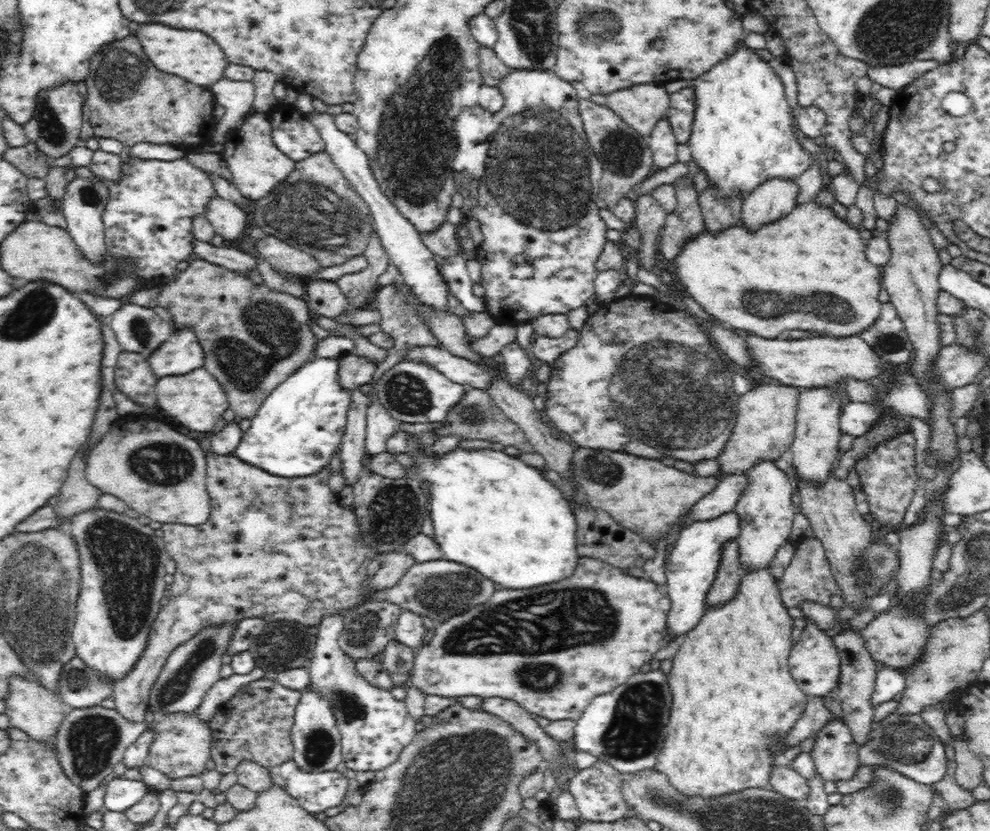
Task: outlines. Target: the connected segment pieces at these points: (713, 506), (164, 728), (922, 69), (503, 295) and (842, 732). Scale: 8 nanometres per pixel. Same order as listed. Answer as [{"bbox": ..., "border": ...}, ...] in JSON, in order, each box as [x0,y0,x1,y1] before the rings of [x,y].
[{"bbox":[694,475,748,521],"border":[[[728,475],[720,479],[712,492],[703,496],[694,505],[694,518],[699,521],[708,521],[719,514],[734,511],[740,496],[748,487],[748,475]]]},{"bbox":[148,713,211,779],"border":[[[186,713],[170,714],[158,724],[158,736],[153,736],[150,744],[148,766],[166,772],[169,779],[201,776],[204,764],[211,758],[211,727],[200,723],[196,716]]]},{"bbox":[865,60,939,90],"border":[[[914,60],[900,66],[868,67],[865,76],[870,82],[900,90],[916,77],[939,65],[936,60]]]},{"bbox":[465,69,608,323],"border":[[[512,69],[510,74],[500,80],[497,87],[504,95],[504,106],[494,113],[496,134],[492,134],[492,142],[488,142],[488,154],[484,154],[484,158],[474,158],[472,162],[474,166],[470,170],[472,176],[478,178],[476,182],[478,190],[474,188],[474,196],[480,203],[479,208],[465,211],[465,220],[472,217],[480,218],[483,235],[486,236],[484,242],[477,248],[476,259],[482,264],[482,285],[486,288],[487,310],[490,310],[490,314],[498,323],[520,322],[526,318],[534,320],[545,314],[567,313],[571,309],[584,307],[595,294],[594,281],[599,273],[596,269],[596,262],[606,245],[606,231],[608,230],[608,226],[600,217],[600,209],[596,206],[596,200],[600,196],[599,184],[604,174],[603,167],[588,144],[577,107],[580,98],[570,82],[548,73],[548,70]]]},{"bbox":[811,718,862,783],"border":[[[838,718],[817,732],[811,753],[816,772],[825,781],[838,783],[853,780],[862,766],[859,746],[852,737],[850,727]]]}]

